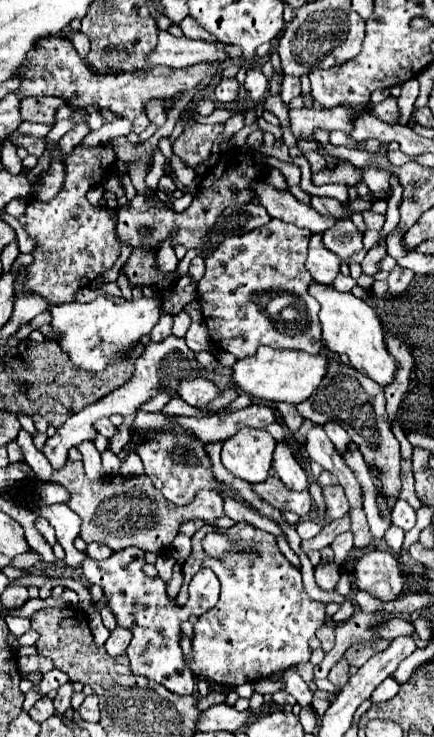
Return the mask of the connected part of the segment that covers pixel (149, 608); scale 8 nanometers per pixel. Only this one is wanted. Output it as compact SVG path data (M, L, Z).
M124 548L108 556L106 560L84 558L82 574L88 582L98 584L104 590L110 612L116 616L118 626L128 628L132 632L132 642L126 650L130 658L130 668L134 674L146 676L170 692L176 694L194 694L196 680L190 672L182 648L180 648L180 624L188 620L188 606L174 604L166 594L166 584L160 578L148 578L144 572L144 552L138 548Z

